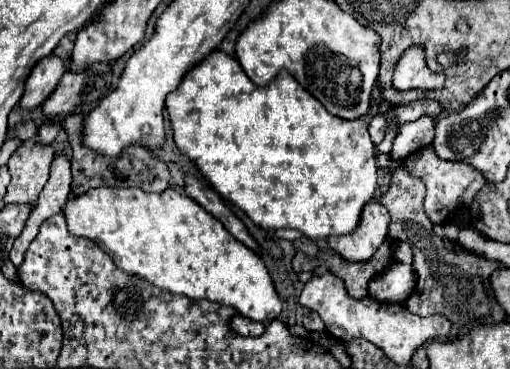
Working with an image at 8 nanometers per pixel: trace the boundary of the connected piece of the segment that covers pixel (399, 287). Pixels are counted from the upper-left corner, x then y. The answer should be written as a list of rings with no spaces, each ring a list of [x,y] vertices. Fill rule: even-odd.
[[[394,263],[370,281],[368,293],[376,301],[406,303],[406,299],[414,291],[414,285],[416,285],[416,273],[412,265]]]

